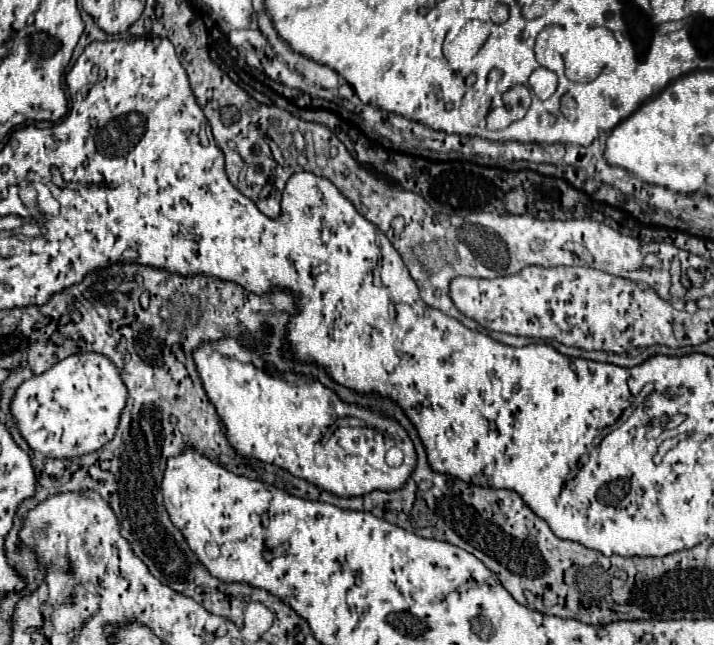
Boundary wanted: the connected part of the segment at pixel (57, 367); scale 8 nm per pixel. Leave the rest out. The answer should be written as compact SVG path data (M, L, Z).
M76 353L24 381L10 401L10 413L30 449L54 459L74 459L111 441L128 394L116 373L118 369L104 355Z

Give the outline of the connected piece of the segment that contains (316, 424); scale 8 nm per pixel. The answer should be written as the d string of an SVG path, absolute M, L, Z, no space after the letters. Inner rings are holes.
M222 339L222 341L214 341L214 343L204 343L200 345L196 351L194 351L194 363L196 363L196 369L198 369L198 375L202 379L202 385L210 397L210 401L214 403L216 411L220 413L220 419L226 427L226 437L230 441L230 445L244 457L254 457L254 459L260 459L260 461L266 461L266 463L274 463L286 471L290 471L292 475L300 477L300 479L306 479L338 497L350 497L350 495L362 495L366 491L374 491L374 489L380 489L380 491L394 491L394 487L402 487L402 483L408 479L410 471L414 469L414 463L416 463L416 451L414 451L414 445L408 437L408 433L394 421L394 419L388 419L384 415L378 415L370 409L364 409L364 407L356 407L356 405L348 405L344 401L340 401L330 389L326 389L324 385L320 385L318 381L314 381L312 377L306 377L306 375L296 375L296 373L286 373L286 375L280 375L280 373L274 373L272 367L266 367L266 363L262 361L262 357L254 351L248 351L244 345L240 345L236 339ZM390 447L398 447L402 449L404 453L404 461L400 467L390 467L384 459L386 451Z

